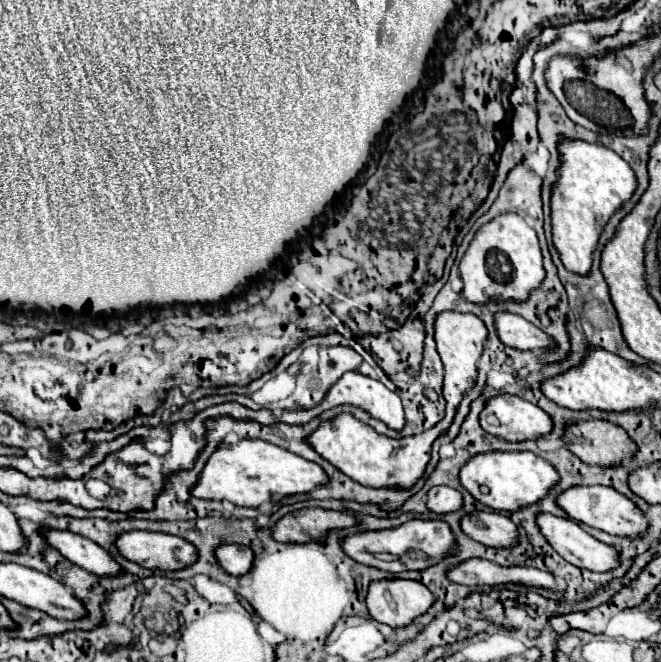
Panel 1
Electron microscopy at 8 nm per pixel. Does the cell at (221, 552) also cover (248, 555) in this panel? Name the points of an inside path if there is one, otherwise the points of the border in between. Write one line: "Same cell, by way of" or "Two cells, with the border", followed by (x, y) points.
Same cell, by way of (234, 560)

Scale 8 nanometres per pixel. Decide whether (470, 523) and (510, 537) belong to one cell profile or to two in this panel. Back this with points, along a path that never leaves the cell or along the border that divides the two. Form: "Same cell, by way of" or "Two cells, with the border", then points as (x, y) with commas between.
Same cell, by way of (492, 534)

